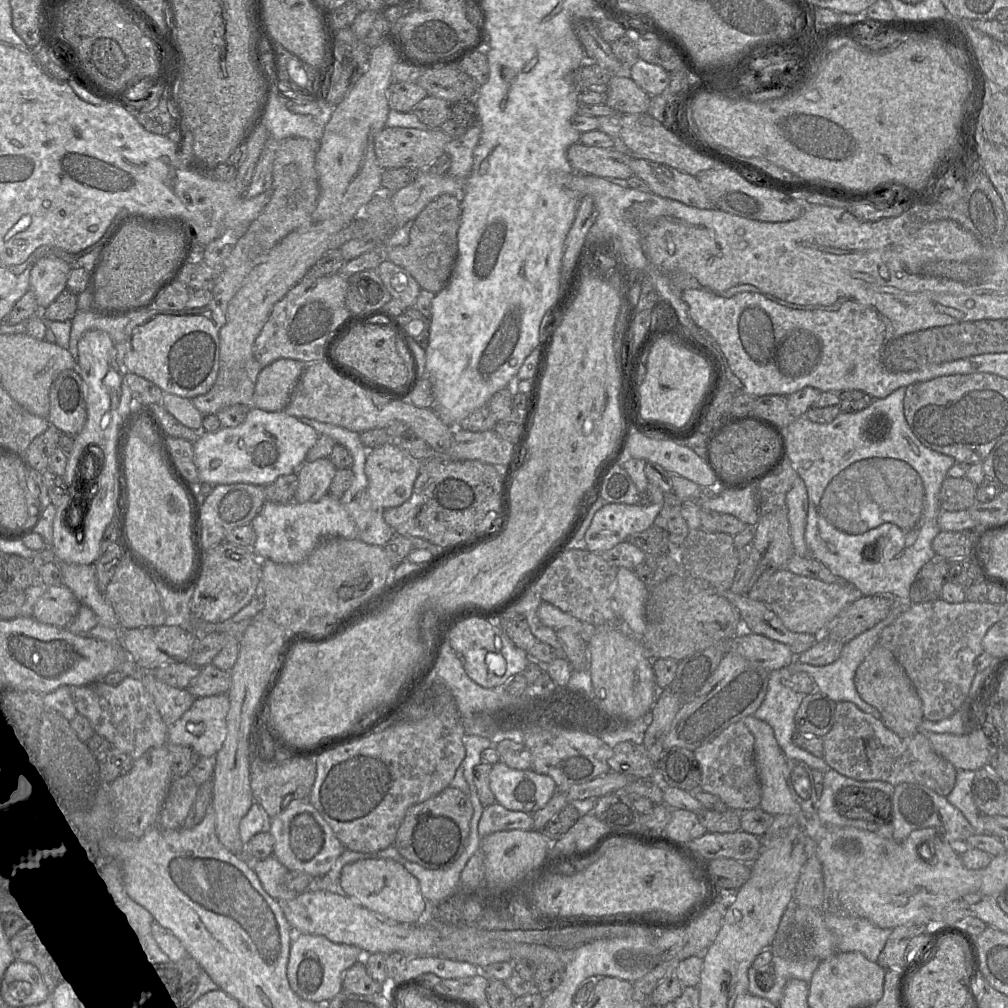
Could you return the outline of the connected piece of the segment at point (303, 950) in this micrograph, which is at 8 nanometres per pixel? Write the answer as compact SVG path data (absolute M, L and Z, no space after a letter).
M294 933L287 963L290 988L304 1000L327 1004L342 990L342 980L347 969L361 961L364 955L356 946L337 944L320 935Z

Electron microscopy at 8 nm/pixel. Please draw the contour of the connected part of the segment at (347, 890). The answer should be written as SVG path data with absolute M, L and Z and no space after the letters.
M362 859L343 866L340 874L343 893L368 910L404 924L430 921L433 908L421 894L418 880L392 859Z

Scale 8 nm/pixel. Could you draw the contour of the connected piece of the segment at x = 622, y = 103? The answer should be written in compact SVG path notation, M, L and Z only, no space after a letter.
M614 76L609 82L606 104L621 113L645 113L650 105L650 95L630 77Z

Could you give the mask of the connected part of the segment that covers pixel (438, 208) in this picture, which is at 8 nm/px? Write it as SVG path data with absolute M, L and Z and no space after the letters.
M444 194L429 203L416 217L405 246L386 246L379 250L384 258L407 270L421 289L434 294L448 283L458 257L457 233L461 218L460 197Z

